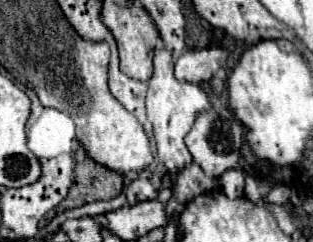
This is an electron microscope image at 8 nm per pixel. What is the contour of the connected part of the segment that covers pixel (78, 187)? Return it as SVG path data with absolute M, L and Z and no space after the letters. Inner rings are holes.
M79 146L75 150L75 180L71 184L71 192L67 200L59 204L61 210L77 208L93 200L111 200L123 190L123 176L119 172L111 172L101 164L95 164L85 150Z

